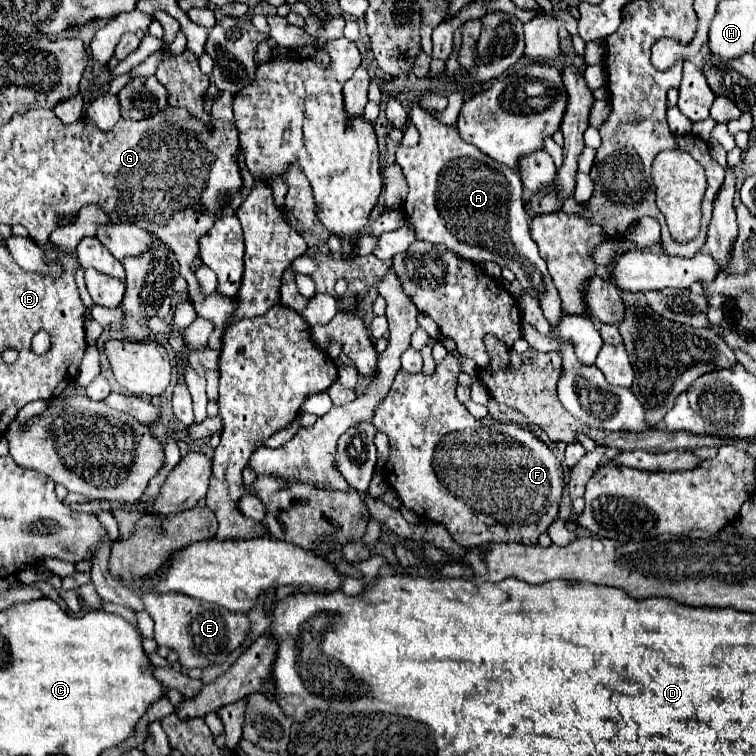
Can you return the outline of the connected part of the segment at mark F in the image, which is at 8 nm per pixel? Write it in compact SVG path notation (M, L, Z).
M447 353L447 357L441 363L437 363L433 375L407 373L405 369L399 369L397 371L397 377L395 377L395 381L393 381L387 397L377 405L375 417L373 417L375 427L389 437L389 445L391 445L391 455L389 455L389 461L385 465L385 477L387 477L389 485L397 491L403 507L415 511L421 519L437 521L437 523L445 525L449 529L451 537L461 547L471 549L471 547L485 545L485 543L509 543L509 541L525 543L525 545L535 545L537 543L537 537L547 531L547 527L553 523L553 519L557 517L557 511L559 511L559 501L561 501L561 493L563 493L563 469L561 469L561 463L551 453L551 449L539 437L533 435L531 429L527 429L523 425L517 425L517 423L501 423L501 421L495 421L491 417L485 417L485 419L471 417L469 411L465 409L465 405L455 395L459 373L461 373L461 361L453 353Z

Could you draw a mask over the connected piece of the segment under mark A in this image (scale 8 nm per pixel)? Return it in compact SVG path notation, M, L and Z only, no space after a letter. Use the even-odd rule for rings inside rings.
M417 105L411 109L411 121L421 133L421 139L415 147L399 147L395 161L403 167L409 183L403 213L415 227L417 239L443 243L449 251L477 263L493 261L511 269L521 287L541 301L549 323L557 325L557 319L563 315L561 299L553 287L547 263L529 233L531 219L525 209L519 173L501 167L501 163L493 163L477 147L465 143L455 127L441 125L429 111Z

